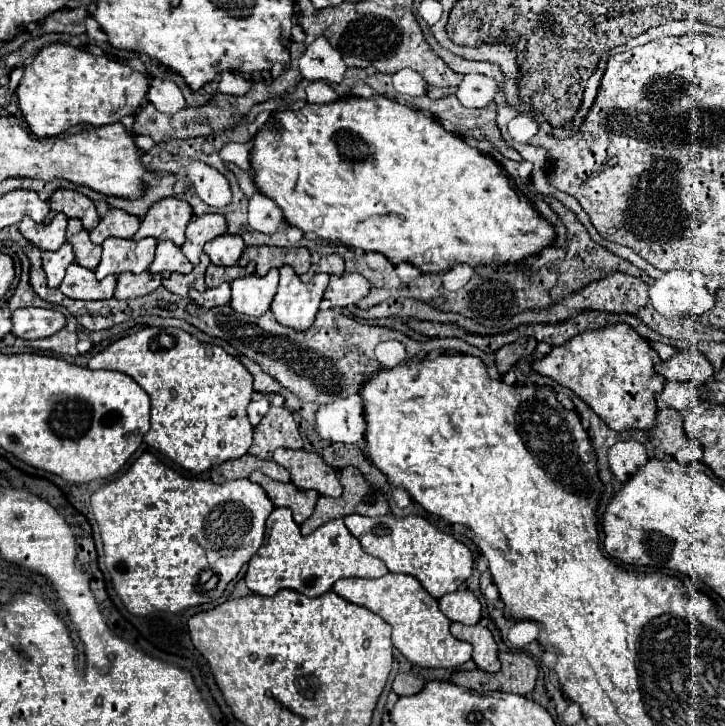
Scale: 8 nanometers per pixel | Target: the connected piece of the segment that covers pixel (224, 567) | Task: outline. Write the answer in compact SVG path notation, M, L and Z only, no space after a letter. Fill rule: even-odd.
M152 453L140 455L118 479L102 485L92 495L92 511L104 541L104 563L116 593L132 615L154 611L182 611L194 605L216 603L226 585L264 541L264 523L274 511L266 491L250 479L216 485L202 479L186 479L160 463Z

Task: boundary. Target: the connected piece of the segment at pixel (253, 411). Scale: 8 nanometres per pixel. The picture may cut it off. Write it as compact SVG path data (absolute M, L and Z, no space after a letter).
M256 393L254 399L250 401L248 409L246 409L250 423L256 427L256 425L262 421L262 417L268 413L268 409L270 409L270 399L268 399L268 395L260 395L260 393Z

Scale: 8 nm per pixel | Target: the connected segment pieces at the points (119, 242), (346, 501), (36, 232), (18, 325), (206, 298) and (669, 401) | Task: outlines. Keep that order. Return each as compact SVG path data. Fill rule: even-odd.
M110 237L104 241L102 261L96 267L96 279L102 281L106 275L120 275L120 273L144 273L148 271L150 263L154 261L156 239L146 237L140 241L134 239L118 239Z
M346 467L340 471L340 483L344 485L344 493L338 499L320 497L314 513L302 523L302 535L310 535L316 527L332 519L344 519L348 515L368 515L378 517L390 511L386 495L376 489L356 467Z
M56 215L50 225L42 225L42 223L38 225L32 219L22 219L18 223L18 229L38 249L58 251L66 243L66 225L68 225L68 217L66 215Z
M16 309L12 315L12 335L20 339L44 339L58 333L66 325L66 317L52 309Z
M222 283L218 289L206 289L202 293L198 293L196 289L190 291L190 297L200 305L200 307L220 307L220 305L228 305L230 301L230 285Z
M666 383L664 391L656 395L656 399L676 411L684 411L689 406L687 403L688 385L686 383Z

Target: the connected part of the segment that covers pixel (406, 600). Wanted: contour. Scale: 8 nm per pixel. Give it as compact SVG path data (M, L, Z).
M386 573L380 579L340 579L334 583L332 591L342 599L362 605L372 613L380 615L386 623L392 625L392 643L398 651L410 661L420 667L434 667L434 669L448 669L460 667L472 657L472 645L458 641L450 635L450 619L438 609L438 601L430 597L414 579L412 575L398 575Z

